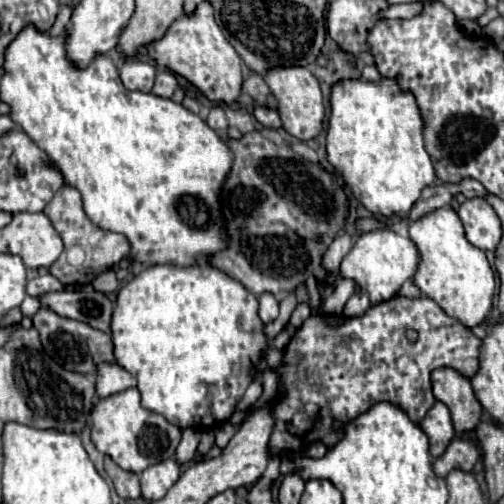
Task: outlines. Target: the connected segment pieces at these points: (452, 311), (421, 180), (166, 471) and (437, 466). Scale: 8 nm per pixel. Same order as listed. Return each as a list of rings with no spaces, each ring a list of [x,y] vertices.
[[[452,207],[434,209],[418,221],[410,223],[408,235],[420,253],[420,261],[414,273],[416,287],[462,325],[480,325],[492,309],[496,279],[484,251],[468,243],[458,213]]]
[[[342,79],[332,85],[326,155],[370,213],[384,217],[406,213],[420,191],[434,183],[436,173],[424,149],[422,127],[414,95],[404,91],[396,79]]]
[[[176,459],[160,461],[140,473],[142,483],[142,497],[148,501],[162,499],[166,491],[178,481],[180,477],[180,465]]]
[[[454,439],[448,449],[434,459],[432,467],[434,473],[438,477],[446,477],[452,469],[462,469],[462,471],[472,471],[474,463],[478,461],[480,451],[472,441],[464,441],[464,439]]]

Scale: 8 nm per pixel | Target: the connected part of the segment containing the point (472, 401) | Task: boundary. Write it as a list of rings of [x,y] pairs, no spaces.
[[[438,367],[430,373],[434,397],[448,405],[458,433],[474,429],[482,419],[482,405],[474,395],[470,379],[452,367]]]

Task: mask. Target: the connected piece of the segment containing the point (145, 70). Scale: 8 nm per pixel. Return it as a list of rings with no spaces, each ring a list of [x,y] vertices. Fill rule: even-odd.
[[[136,59],[126,61],[118,69],[118,73],[120,73],[120,79],[122,79],[126,89],[130,89],[130,91],[146,91],[146,93],[152,89],[154,77],[156,77],[154,65],[144,63],[144,61],[136,61]]]

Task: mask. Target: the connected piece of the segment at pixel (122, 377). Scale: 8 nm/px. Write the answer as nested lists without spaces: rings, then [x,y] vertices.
[[[100,363],[96,371],[96,395],[108,397],[124,389],[136,387],[136,379],[118,363]]]

